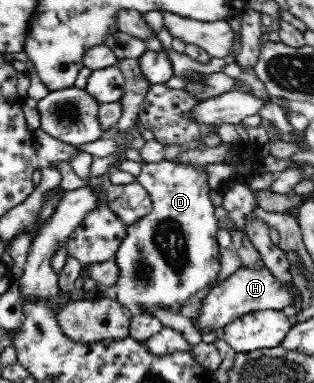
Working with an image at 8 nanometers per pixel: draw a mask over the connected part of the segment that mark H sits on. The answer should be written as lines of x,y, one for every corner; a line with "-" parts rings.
244,265
236,270
227,280
219,282
210,293
202,300
202,310
198,318
198,326
194,326
203,334
204,329
217,331
219,328
228,326
236,318
249,313
262,310
280,310
292,307
295,294
289,290
289,286
281,284
273,276
271,270
265,265
264,268
246,268

